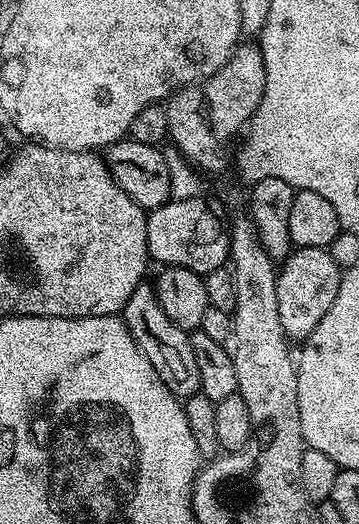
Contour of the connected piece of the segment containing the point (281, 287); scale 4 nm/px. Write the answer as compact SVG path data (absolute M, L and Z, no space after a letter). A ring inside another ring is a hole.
M297 247L283 260L276 276L276 292L278 317L289 340L307 340L318 321L330 313L330 305L338 297L341 274L342 268L334 261L331 250L322 247Z

